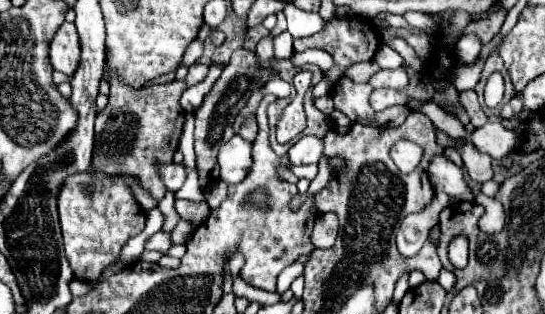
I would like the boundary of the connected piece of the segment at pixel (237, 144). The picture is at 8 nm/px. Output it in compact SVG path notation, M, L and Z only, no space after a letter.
M235 135L231 141L221 145L219 149L219 167L221 167L221 181L227 185L241 183L253 165L251 157L251 143L243 137Z

